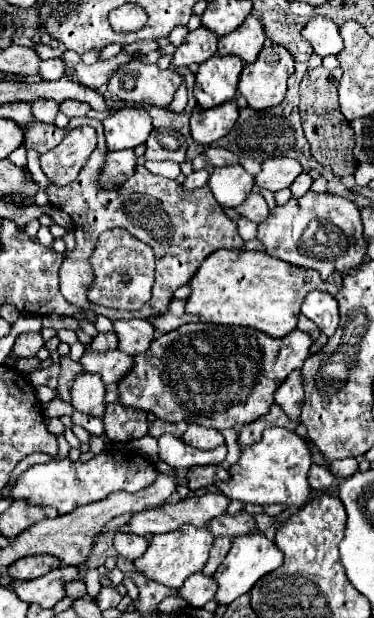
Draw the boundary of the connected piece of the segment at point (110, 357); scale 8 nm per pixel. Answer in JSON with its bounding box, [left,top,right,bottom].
[80,348,132,384]

